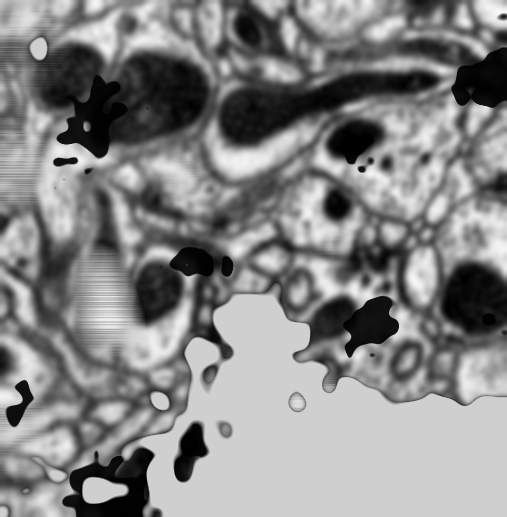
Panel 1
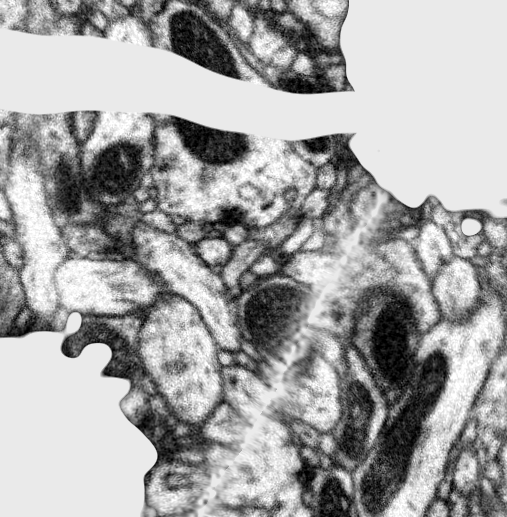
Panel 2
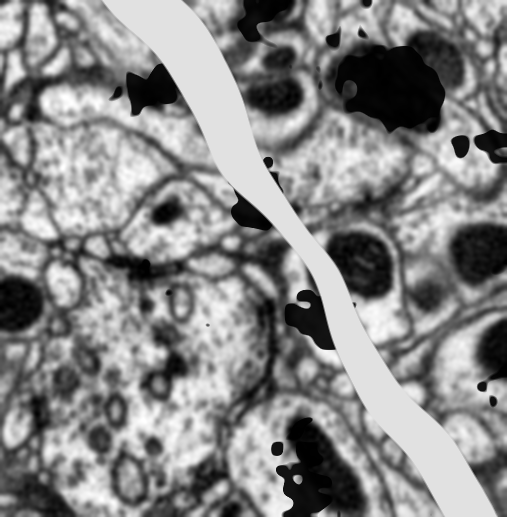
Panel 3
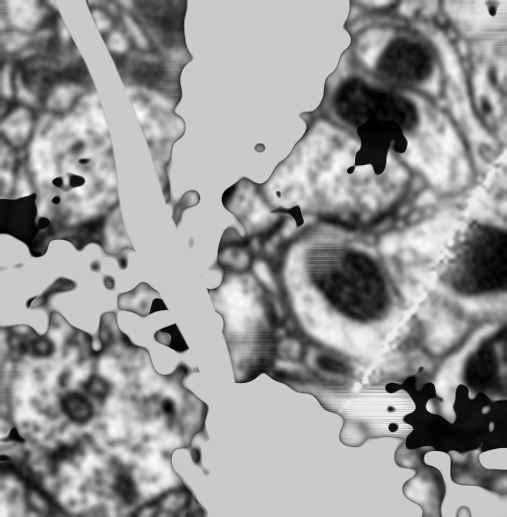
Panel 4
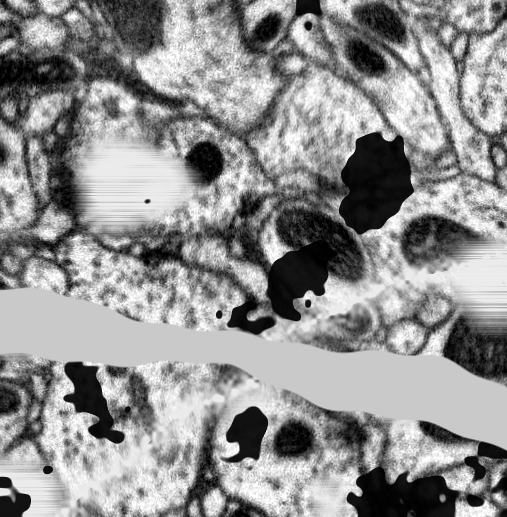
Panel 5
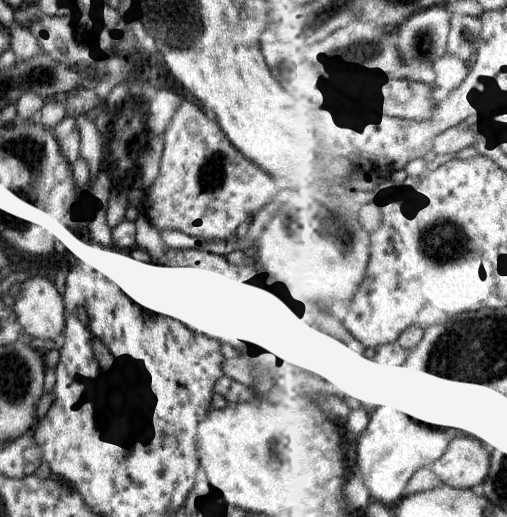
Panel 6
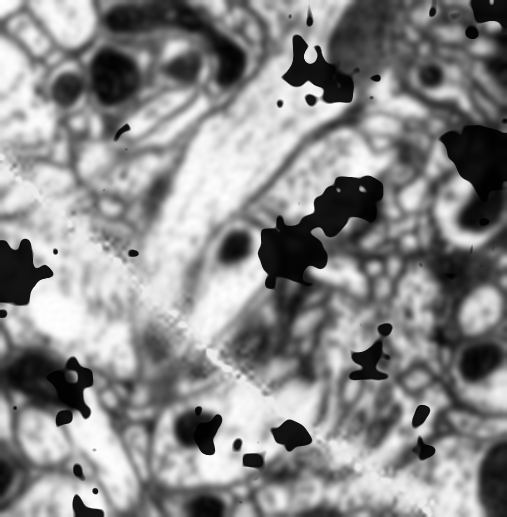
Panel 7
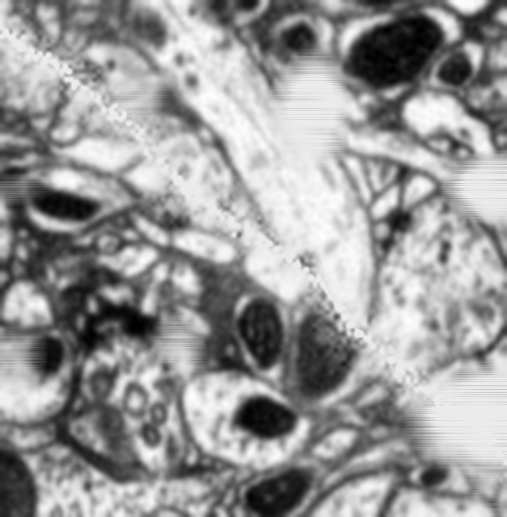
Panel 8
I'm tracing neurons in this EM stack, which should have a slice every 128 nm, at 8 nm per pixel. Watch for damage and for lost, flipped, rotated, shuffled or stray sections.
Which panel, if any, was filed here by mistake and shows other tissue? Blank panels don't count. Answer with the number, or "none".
2

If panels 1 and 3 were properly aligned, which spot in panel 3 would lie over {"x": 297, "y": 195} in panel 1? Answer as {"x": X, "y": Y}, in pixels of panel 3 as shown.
{"x": 190, "y": 208}

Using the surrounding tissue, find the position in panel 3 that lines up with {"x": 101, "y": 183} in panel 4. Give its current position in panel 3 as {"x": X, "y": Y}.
{"x": 112, "y": 192}

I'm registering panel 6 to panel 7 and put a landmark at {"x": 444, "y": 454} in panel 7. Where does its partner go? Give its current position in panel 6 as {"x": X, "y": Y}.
{"x": 46, "y": 494}

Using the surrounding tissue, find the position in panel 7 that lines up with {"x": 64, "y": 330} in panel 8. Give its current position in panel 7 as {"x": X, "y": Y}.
{"x": 454, "y": 337}

